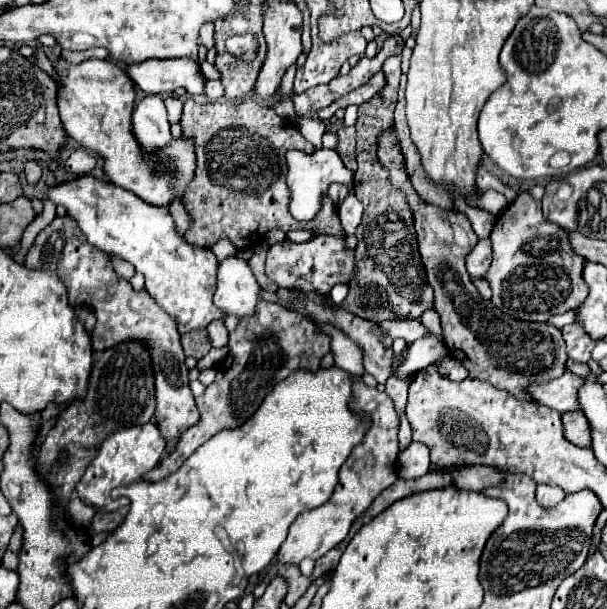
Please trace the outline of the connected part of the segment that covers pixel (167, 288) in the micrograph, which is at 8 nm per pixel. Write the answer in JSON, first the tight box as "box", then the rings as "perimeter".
{"box":[47,175,227,333],"perimeter":[[[89,175],[51,187],[47,197],[57,205],[67,207],[67,213],[77,221],[91,245],[123,257],[143,273],[145,289],[169,315],[177,317],[179,333],[205,329],[211,321],[227,317],[213,305],[217,265],[213,251],[187,243],[177,233],[167,207],[149,205],[135,193]]]}

